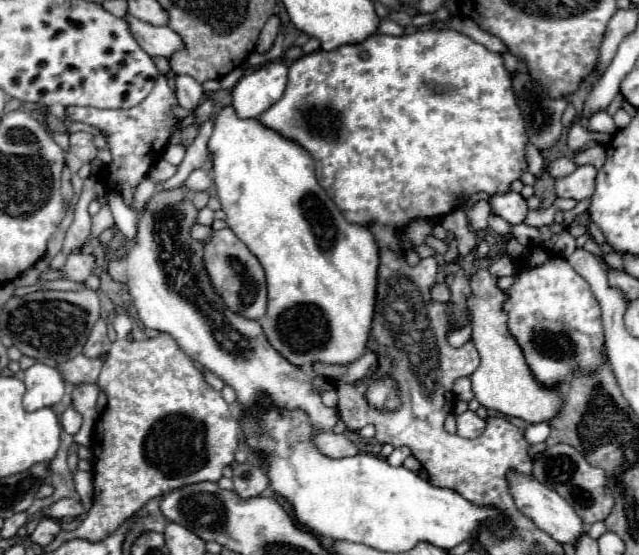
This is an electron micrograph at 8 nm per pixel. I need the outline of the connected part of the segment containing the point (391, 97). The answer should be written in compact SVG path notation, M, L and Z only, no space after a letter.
M419 29L409 35L401 37L381 37L381 35L371 35L359 45L343 45L333 51L313 51L309 55L299 57L291 67L289 67L289 83L287 91L283 97L269 107L259 121L277 133L297 141L303 145L311 157L315 159L317 167L317 179L319 185L329 193L329 197L335 201L339 211L345 215L347 221L367 225L373 223L371 231L375 235L375 241L379 247L389 247L395 251L399 249L397 241L397 229L405 227L411 219L427 219L431 223L439 221L437 217L443 217L451 213L453 209L459 207L457 195L475 195L479 191L493 195L493 193L507 193L509 185L521 177L521 173L527 169L525 163L525 145L529 143L525 135L525 123L521 117L521 111L515 103L515 95L511 89L511 73L503 67L503 59L497 53L491 53L483 45L475 43L467 35L455 31L455 29Z

